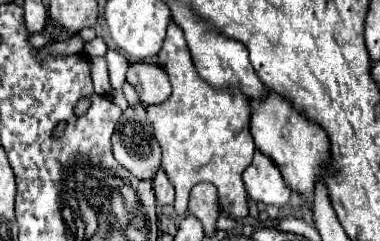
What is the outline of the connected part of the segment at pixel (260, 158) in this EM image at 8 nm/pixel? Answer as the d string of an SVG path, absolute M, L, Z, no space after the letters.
M260 151L254 153L254 161L244 171L244 185L254 201L262 201L266 205L286 205L292 193L272 159Z

